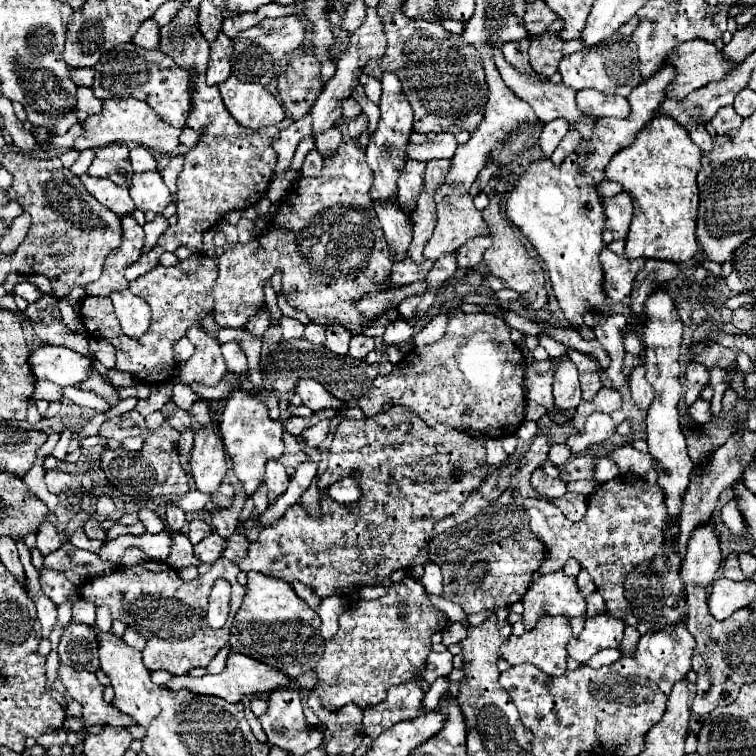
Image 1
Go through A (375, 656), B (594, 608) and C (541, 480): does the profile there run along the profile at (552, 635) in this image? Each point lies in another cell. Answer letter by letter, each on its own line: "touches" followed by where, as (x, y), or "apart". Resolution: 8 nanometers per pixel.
A: apart
B: apart
C: apart

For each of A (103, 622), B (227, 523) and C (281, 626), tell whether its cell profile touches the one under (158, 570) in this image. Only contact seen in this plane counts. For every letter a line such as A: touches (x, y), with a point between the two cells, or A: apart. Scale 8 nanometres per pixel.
A: touches (107, 607)
B: apart
C: touches (235, 614)

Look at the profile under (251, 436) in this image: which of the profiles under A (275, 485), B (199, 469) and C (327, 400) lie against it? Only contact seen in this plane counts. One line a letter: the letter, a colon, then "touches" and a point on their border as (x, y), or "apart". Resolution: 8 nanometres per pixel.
A: touches (266, 466)
B: touches (222, 441)
C: apart

